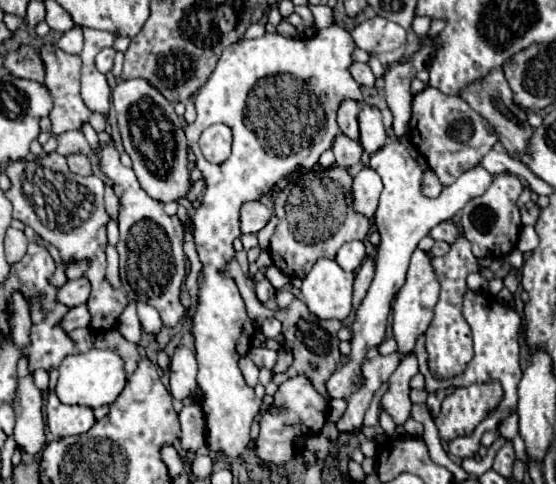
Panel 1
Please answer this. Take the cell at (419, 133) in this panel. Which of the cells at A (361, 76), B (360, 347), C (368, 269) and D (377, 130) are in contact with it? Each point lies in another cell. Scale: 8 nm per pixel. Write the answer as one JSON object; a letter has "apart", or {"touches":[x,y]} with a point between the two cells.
{"A":"apart","B":{"touches":[460,175]},"C":"apart","D":"apart"}

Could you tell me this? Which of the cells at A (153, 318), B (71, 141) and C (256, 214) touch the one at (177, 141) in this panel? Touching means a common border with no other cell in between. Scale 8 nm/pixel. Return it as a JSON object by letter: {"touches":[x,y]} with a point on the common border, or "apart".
{"A":"apart","B":"apart","C":"apart"}

